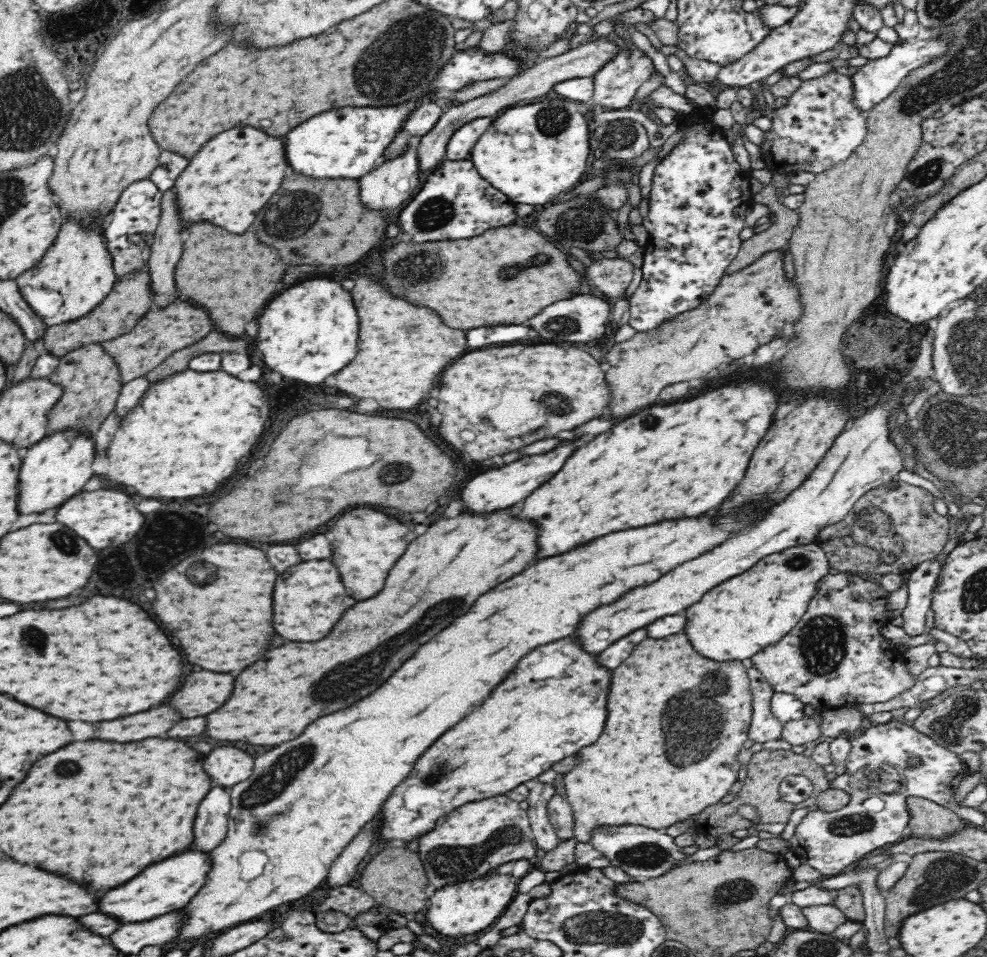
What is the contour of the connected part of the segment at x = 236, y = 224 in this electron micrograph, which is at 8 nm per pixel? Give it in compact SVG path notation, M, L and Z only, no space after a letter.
M250 126L220 132L204 144L176 179L173 189L181 216L186 224L206 220L228 232L242 234L252 226L258 210L276 194L288 168L280 136L268 136Z

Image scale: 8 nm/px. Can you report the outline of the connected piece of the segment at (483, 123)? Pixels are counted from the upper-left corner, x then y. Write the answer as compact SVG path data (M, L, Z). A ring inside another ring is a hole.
M486 116L470 120L464 126L460 126L449 138L446 158L448 160L468 159L477 139L488 130L492 120L494 120L494 116Z

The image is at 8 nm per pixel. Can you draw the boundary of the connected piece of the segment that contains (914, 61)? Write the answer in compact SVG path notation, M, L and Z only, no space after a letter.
M932 37L927 40L918 40L917 42L911 41L898 42L892 48L889 56L876 59L868 59L868 62L864 64L852 77L853 87L854 87L854 96L855 96L855 105L866 114L867 110L870 110L873 106L876 106L881 100L884 100L889 94L892 94L896 87L902 82L902 79L905 76L908 76L909 72L912 72L912 69L919 68L924 64L927 64L929 61L935 60L937 57L942 57L947 52L947 45L944 41Z

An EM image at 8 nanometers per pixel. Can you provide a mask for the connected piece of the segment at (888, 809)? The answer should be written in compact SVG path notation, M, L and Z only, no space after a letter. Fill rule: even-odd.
M891 720L884 724L873 724L850 743L851 750L844 761L845 772L836 775L828 782L828 788L840 789L848 793L848 804L834 812L824 812L820 809L808 812L789 839L791 850L799 855L803 862L808 862L825 877L840 875L872 851L877 852L894 843L902 842L908 836L911 817L907 798L911 796L925 798L947 808L960 782L970 772L956 753L936 744L936 741L916 731L906 721Z

